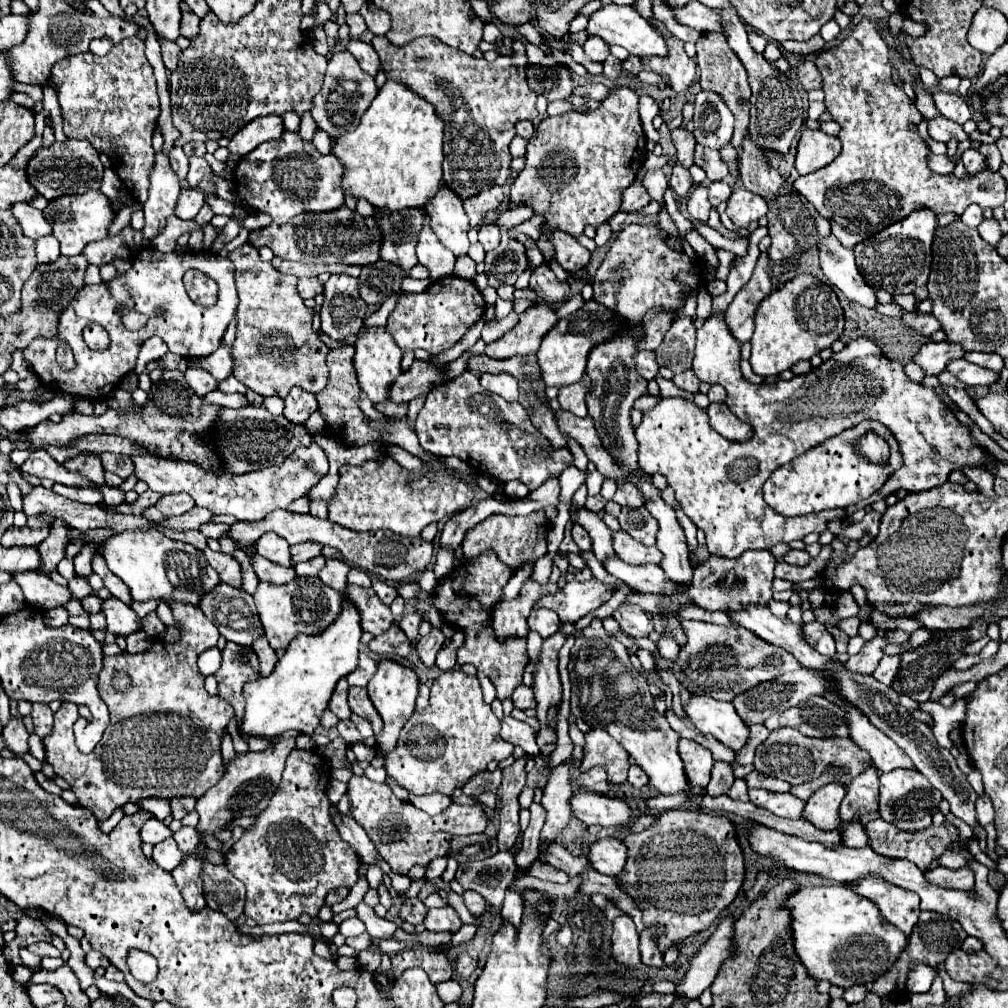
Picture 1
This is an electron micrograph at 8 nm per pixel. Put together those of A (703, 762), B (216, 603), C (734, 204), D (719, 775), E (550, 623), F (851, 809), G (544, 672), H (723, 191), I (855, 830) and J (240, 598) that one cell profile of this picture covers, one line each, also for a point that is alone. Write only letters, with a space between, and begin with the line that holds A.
A
B J
C
D
E
F
G
H
I

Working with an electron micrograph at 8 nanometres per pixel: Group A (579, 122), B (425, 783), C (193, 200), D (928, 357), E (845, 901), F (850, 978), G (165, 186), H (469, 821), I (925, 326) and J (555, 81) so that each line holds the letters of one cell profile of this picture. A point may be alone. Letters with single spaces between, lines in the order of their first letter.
A
B
C
D
E F
G
H
I
J

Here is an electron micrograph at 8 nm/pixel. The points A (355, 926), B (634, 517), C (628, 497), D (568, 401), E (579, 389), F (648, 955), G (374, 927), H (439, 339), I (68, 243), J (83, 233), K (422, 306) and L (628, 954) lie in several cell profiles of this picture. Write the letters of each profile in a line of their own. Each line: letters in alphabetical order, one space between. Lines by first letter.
A
B
C
D E
F
G
H K
I J
L

